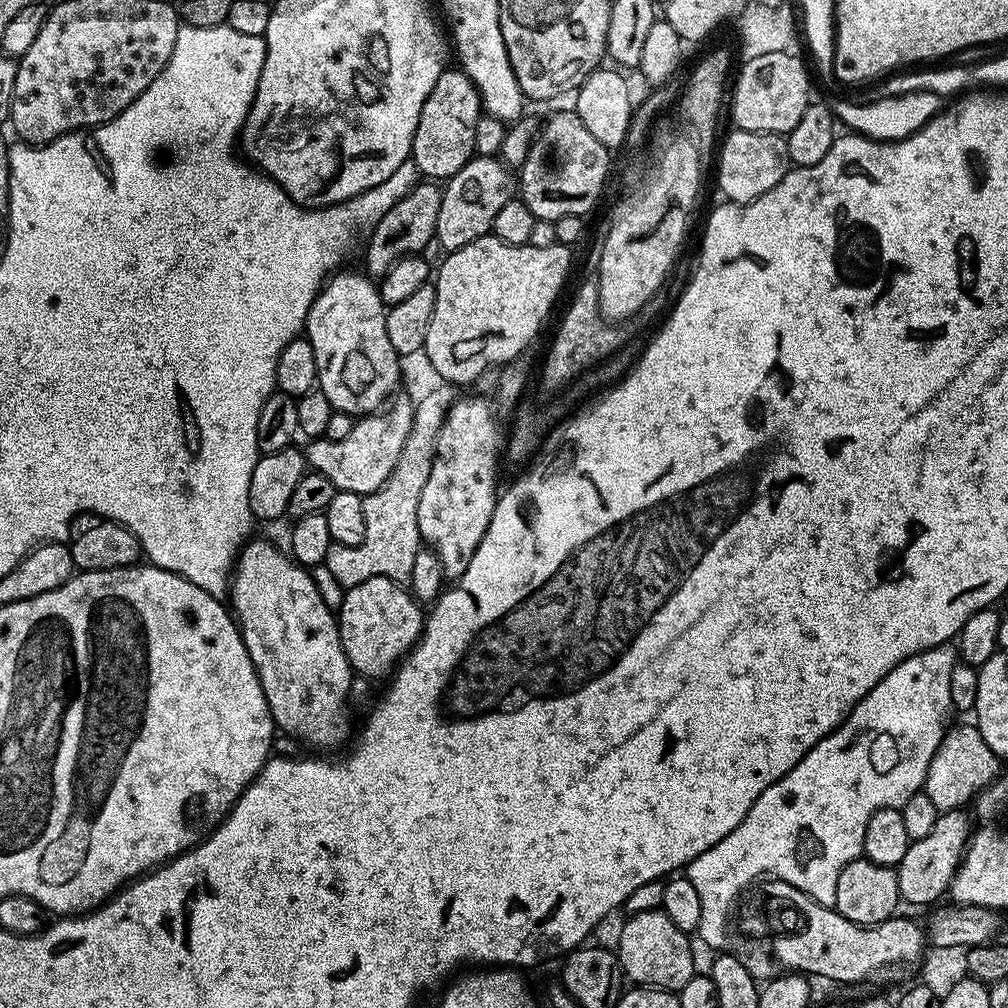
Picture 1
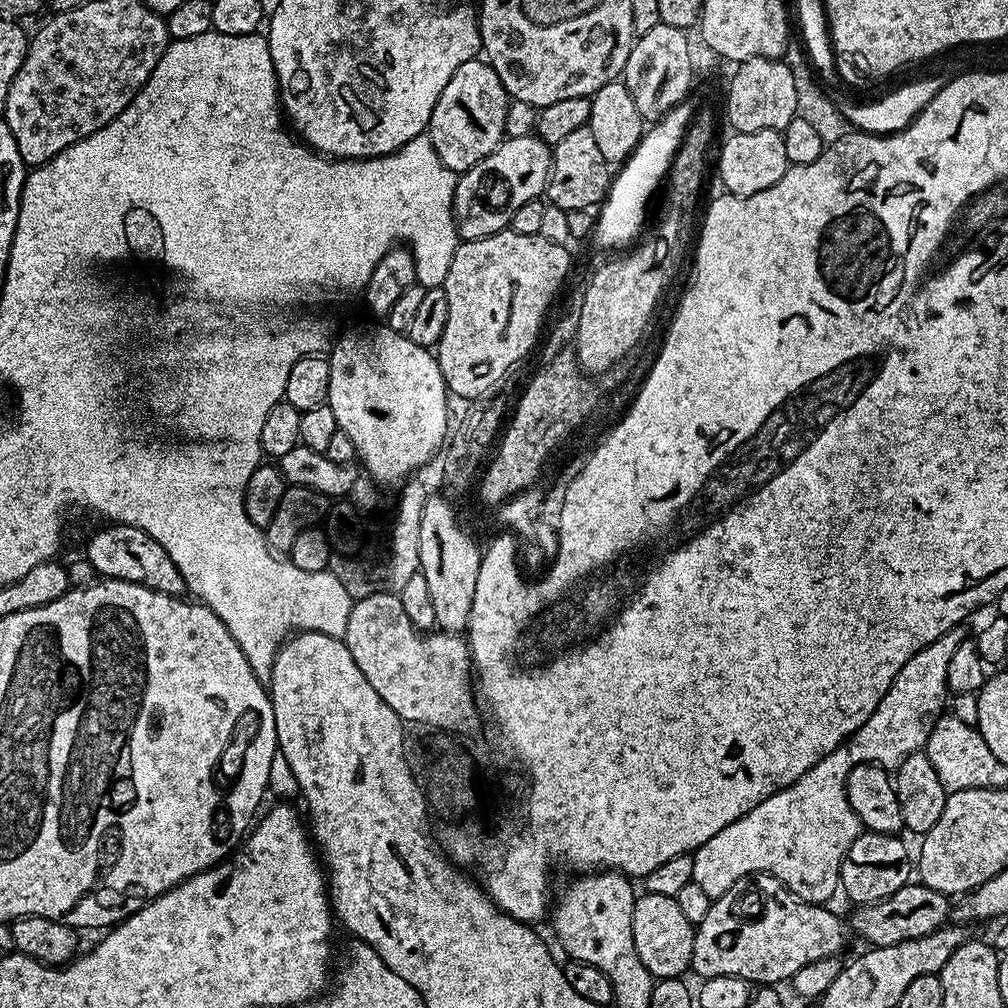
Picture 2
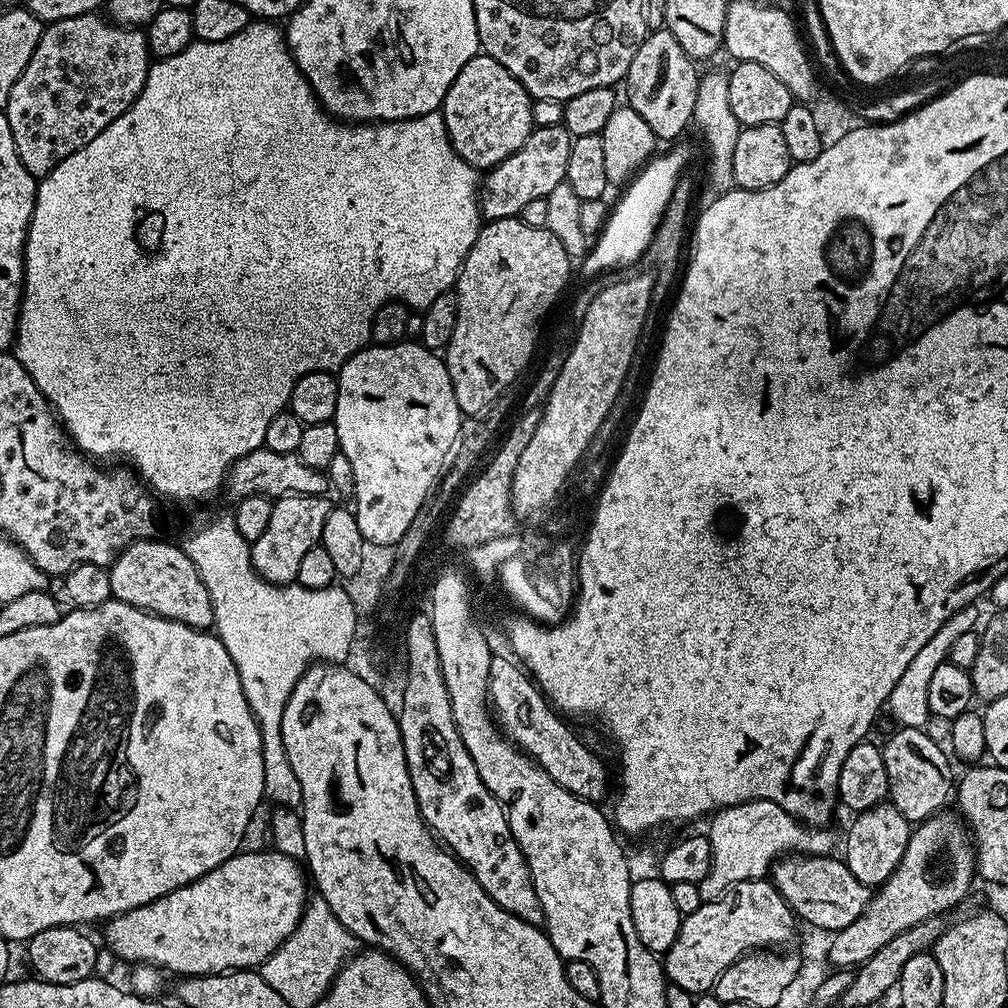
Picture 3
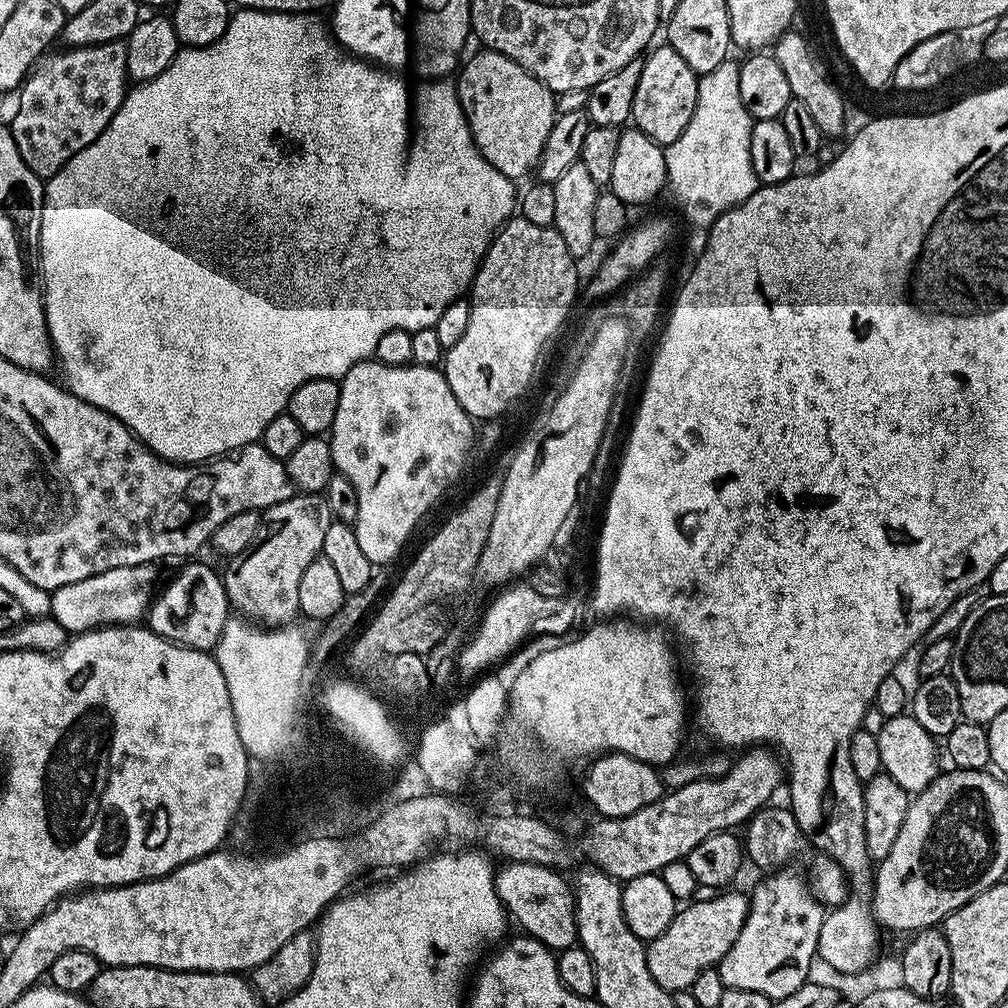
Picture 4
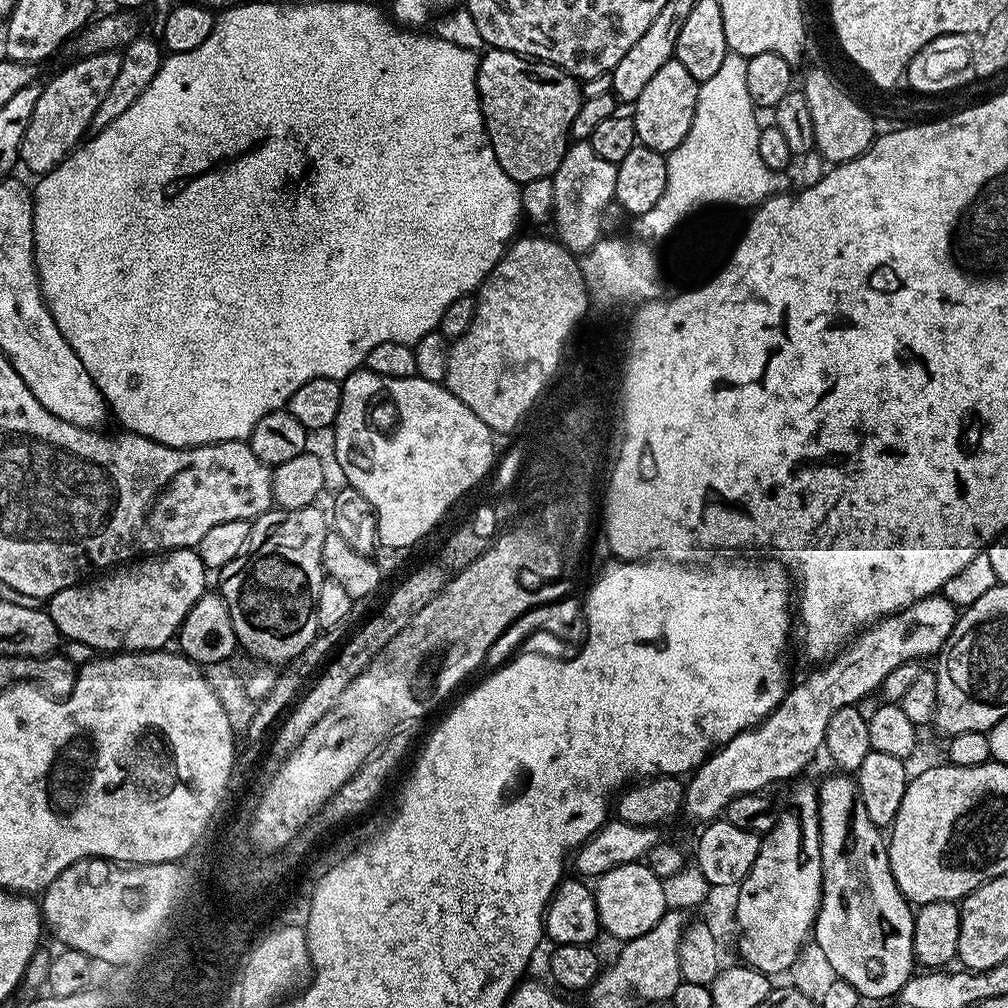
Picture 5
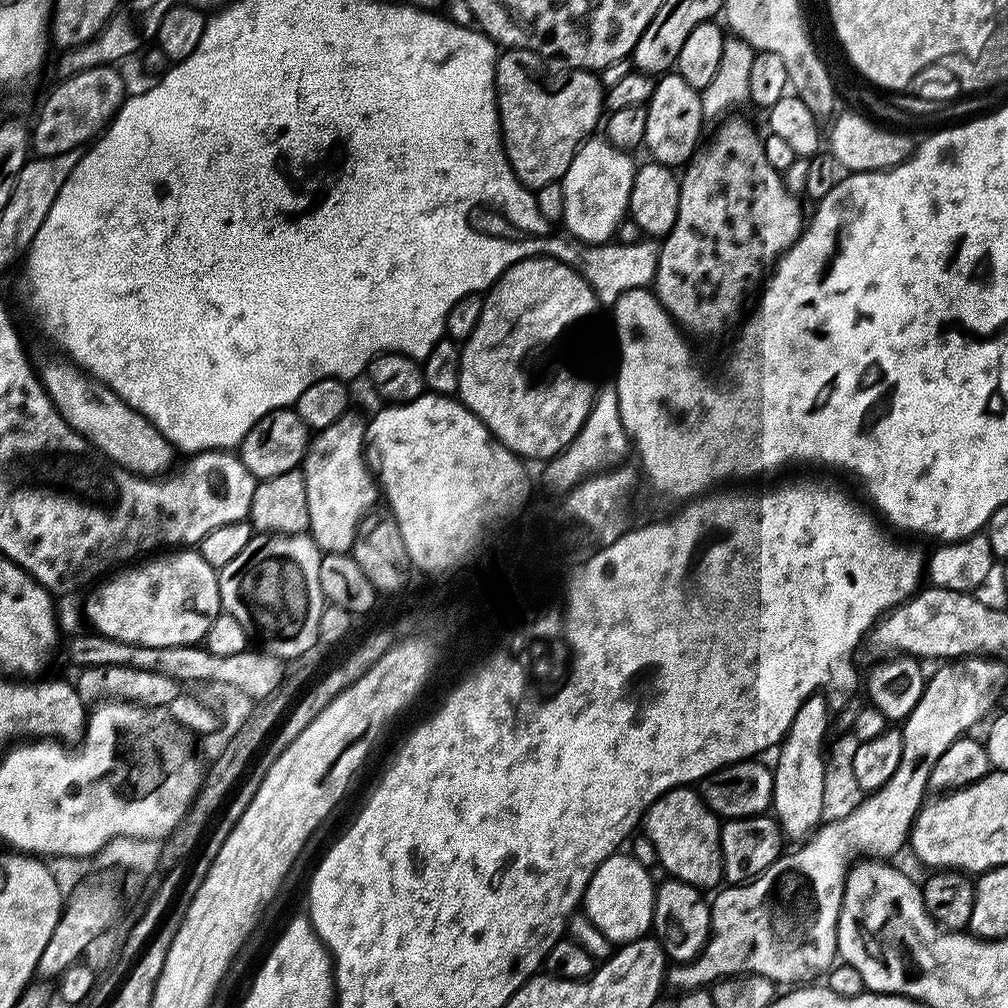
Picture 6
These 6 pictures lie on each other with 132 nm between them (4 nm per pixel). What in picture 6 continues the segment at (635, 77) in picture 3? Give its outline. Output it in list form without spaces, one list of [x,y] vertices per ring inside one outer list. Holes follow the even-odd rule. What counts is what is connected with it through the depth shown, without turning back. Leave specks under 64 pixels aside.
[[[664,74],[652,85],[652,96],[646,105],[646,134],[643,147],[653,161],[673,170],[687,165],[701,147],[700,131],[706,117],[702,110],[700,92],[678,74]]]

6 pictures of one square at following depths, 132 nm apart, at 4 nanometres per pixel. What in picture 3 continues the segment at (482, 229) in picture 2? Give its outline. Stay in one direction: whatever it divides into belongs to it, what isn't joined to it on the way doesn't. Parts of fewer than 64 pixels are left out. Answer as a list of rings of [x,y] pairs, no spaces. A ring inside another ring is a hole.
[[[563,123],[544,124],[533,127],[526,142],[510,158],[487,169],[480,186],[480,211],[485,221],[501,220],[519,216],[534,198],[548,199],[554,186],[568,179],[566,166],[570,166],[570,148],[574,137]],[[488,176],[488,177],[487,177]]]

